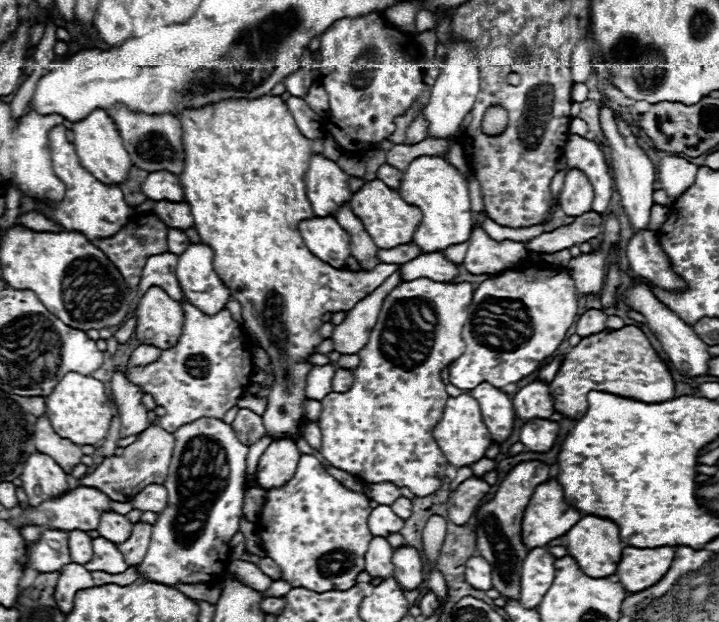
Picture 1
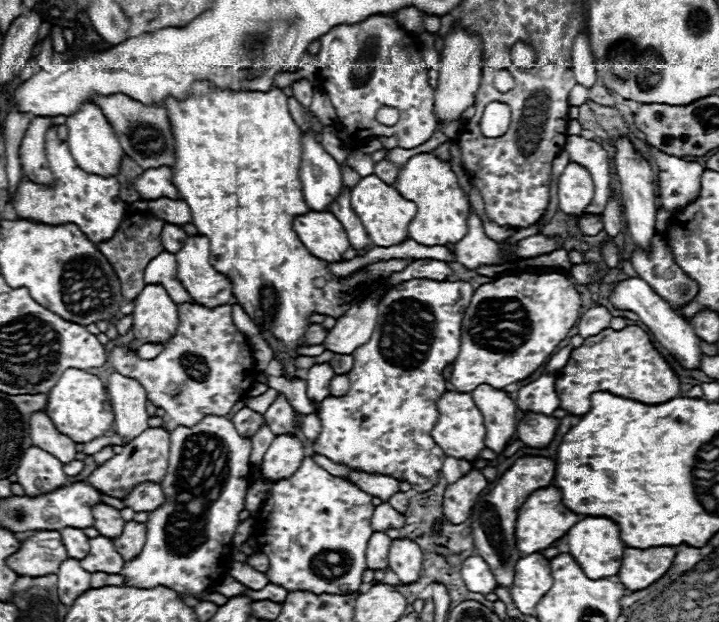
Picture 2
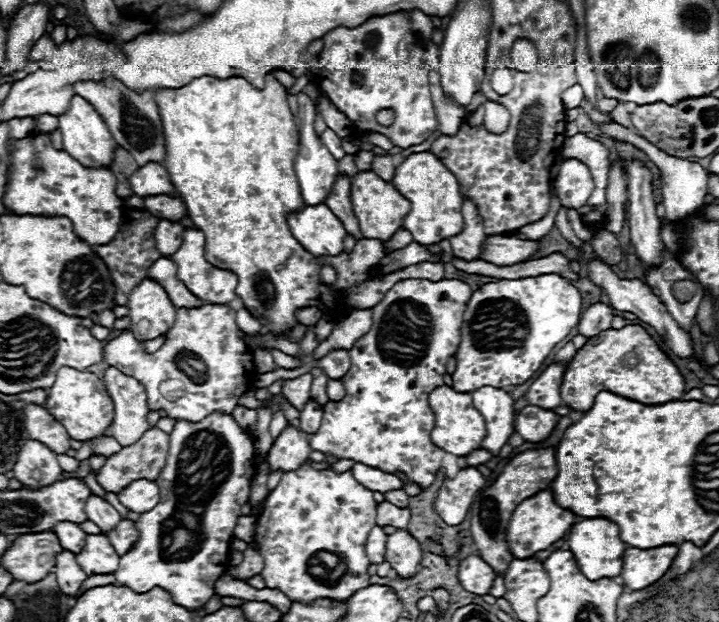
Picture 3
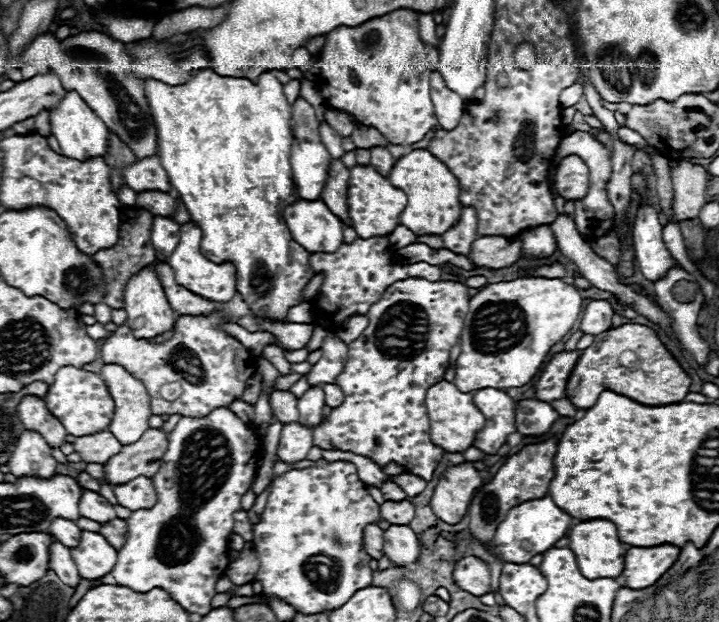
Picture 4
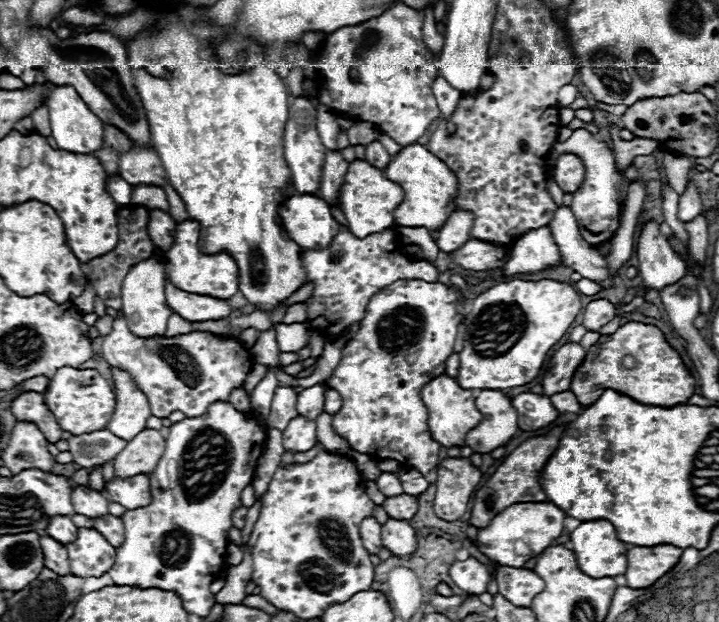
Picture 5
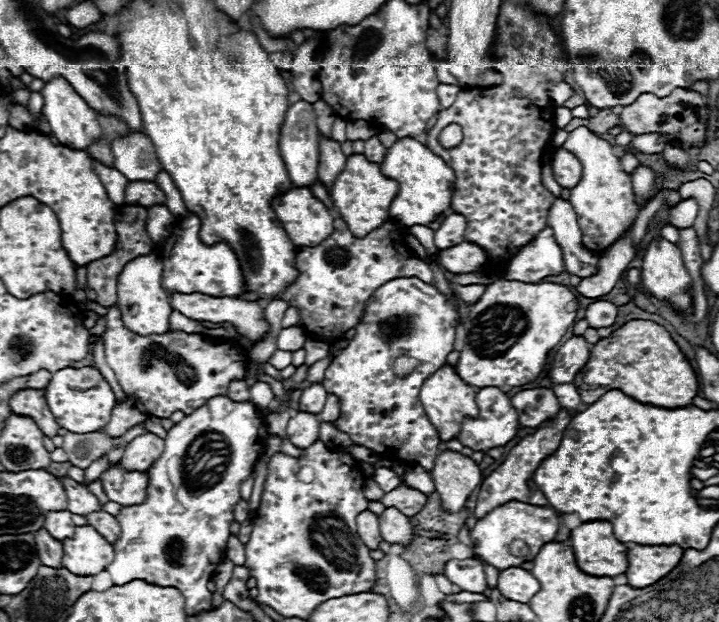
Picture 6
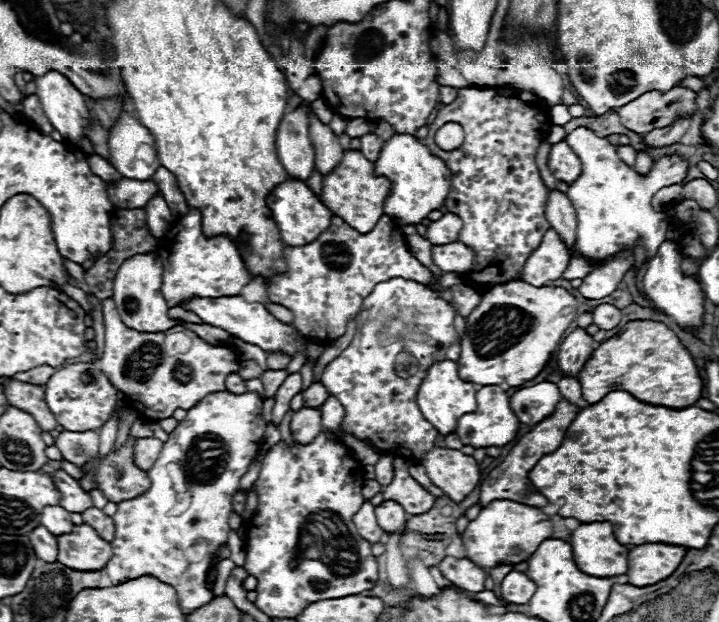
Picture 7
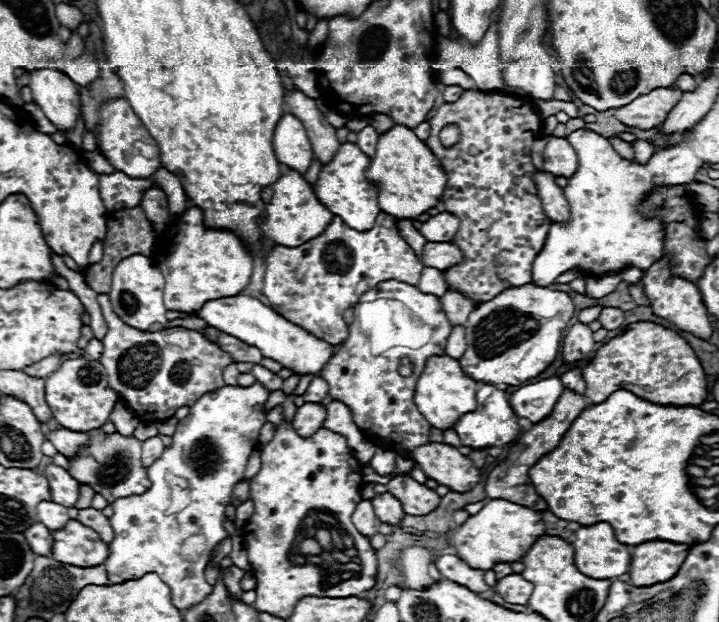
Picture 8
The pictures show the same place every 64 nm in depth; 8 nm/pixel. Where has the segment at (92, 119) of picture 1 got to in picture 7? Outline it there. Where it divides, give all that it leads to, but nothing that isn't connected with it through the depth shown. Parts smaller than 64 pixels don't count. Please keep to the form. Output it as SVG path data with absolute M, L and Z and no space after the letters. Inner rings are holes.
M58 72L34 76L34 82L34 94L40 98L42 110L54 130L58 130L70 142L80 142L84 136L84 126L88 124L84 96L74 88L74 84L66 76Z

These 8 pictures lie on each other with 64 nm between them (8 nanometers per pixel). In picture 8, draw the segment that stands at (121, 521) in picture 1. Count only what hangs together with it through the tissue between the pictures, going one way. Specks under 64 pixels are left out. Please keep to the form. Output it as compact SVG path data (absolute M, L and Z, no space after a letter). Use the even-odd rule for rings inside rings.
M48 464L42 472L48 480L48 486L50 486L50 496L54 502L62 504L62 506L74 506L76 500L78 500L78 490L80 490L80 484L74 482L74 478L60 466L54 466L54 464Z

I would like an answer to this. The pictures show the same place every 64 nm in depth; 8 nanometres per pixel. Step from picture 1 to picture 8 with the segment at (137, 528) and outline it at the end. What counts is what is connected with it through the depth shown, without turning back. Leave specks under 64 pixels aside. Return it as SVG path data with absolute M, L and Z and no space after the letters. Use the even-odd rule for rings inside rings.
M84 508L78 512L78 520L84 524L84 526L90 526L92 530L98 532L98 536L102 538L102 542L110 544L112 538L114 538L114 532L112 532L112 526L110 526L110 520L100 512L100 510L94 510L94 508Z

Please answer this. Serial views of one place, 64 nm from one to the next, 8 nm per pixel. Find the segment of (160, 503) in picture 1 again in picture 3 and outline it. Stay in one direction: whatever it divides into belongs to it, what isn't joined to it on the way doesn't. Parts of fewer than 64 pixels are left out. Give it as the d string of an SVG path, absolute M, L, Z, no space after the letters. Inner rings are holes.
M134 480L120 494L118 500L132 512L148 512L160 502L160 492L156 482L150 480Z

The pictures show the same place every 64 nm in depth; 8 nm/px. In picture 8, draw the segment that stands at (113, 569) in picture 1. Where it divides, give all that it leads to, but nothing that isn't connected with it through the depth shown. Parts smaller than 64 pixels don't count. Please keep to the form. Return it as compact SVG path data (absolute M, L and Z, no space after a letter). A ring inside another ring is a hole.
M70 520L62 530L50 532L54 538L52 558L72 566L98 566L108 558L108 546L100 540L100 536L82 526L78 520Z

